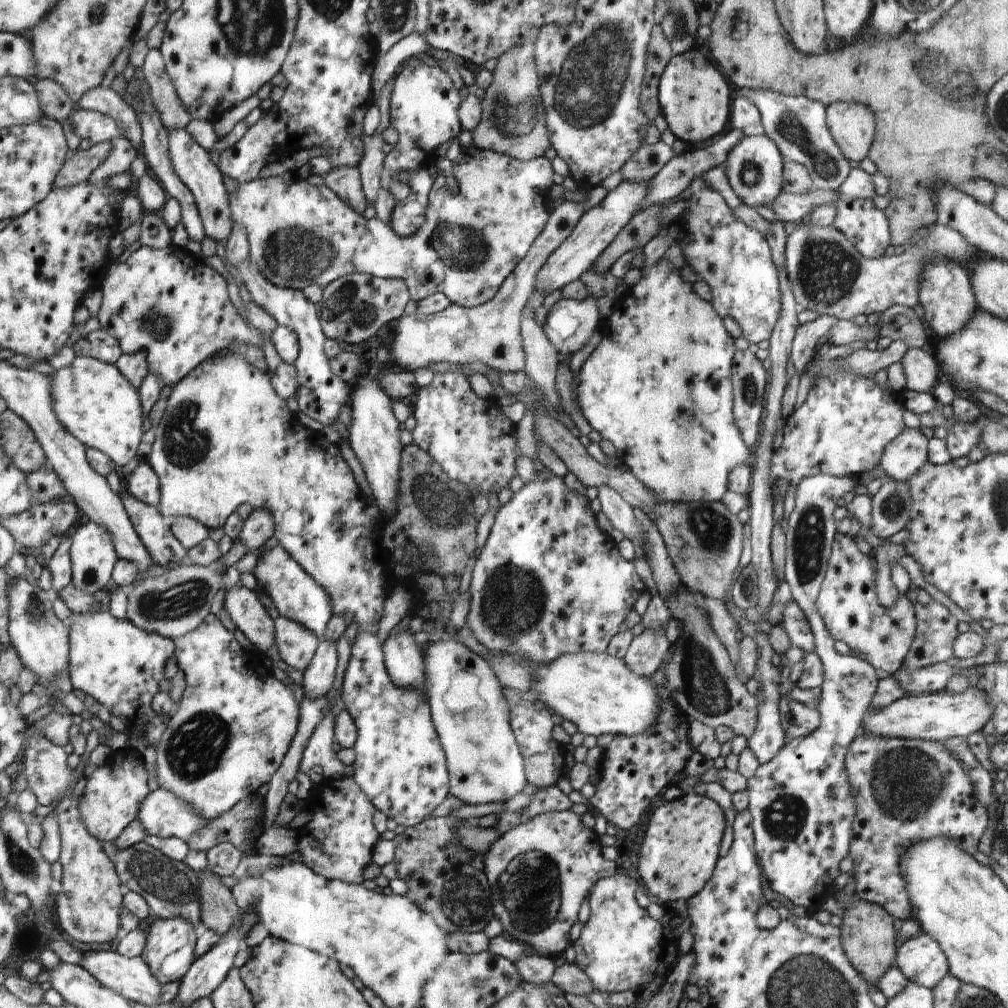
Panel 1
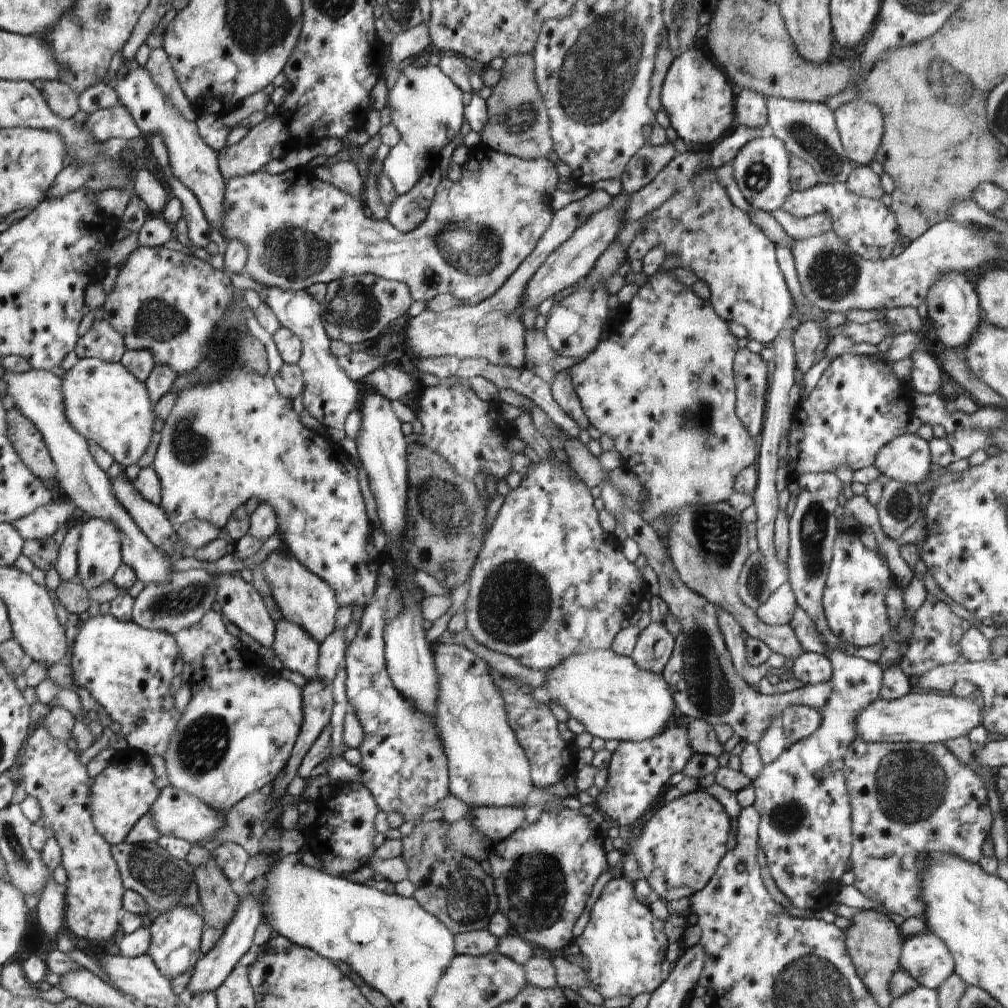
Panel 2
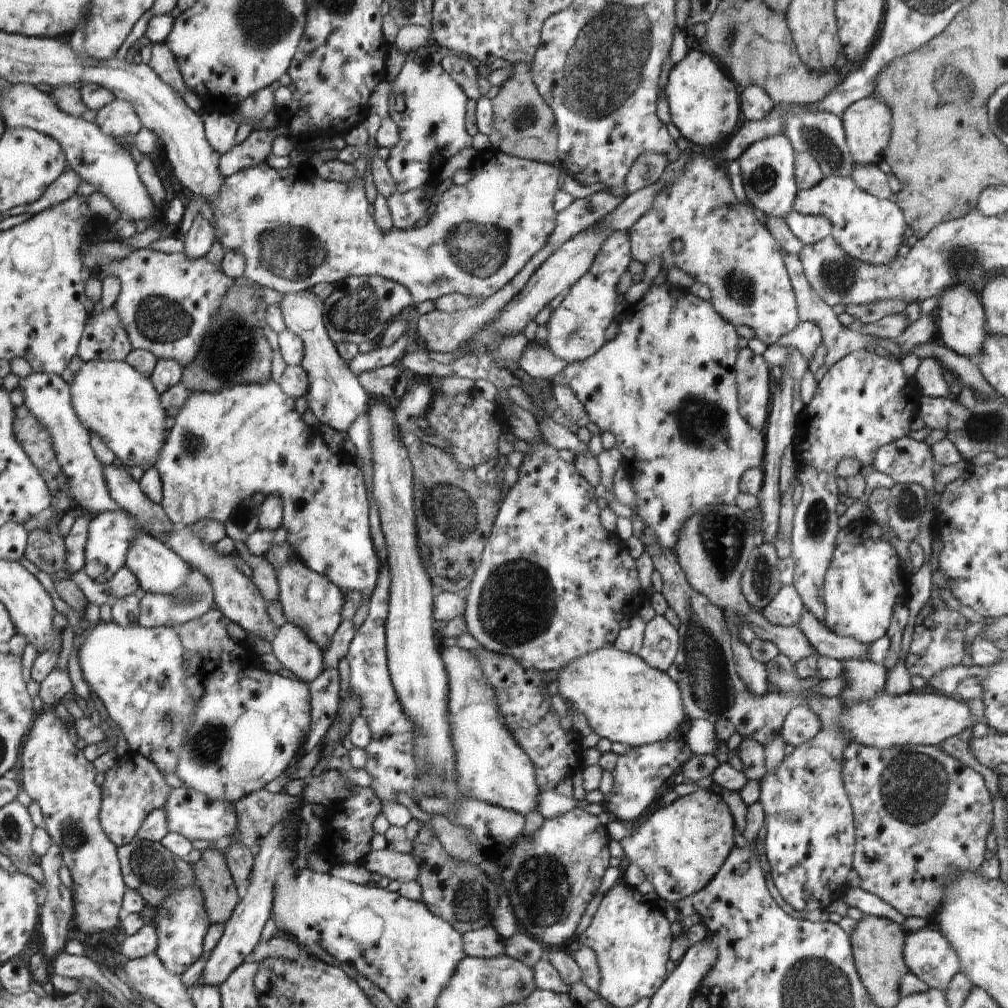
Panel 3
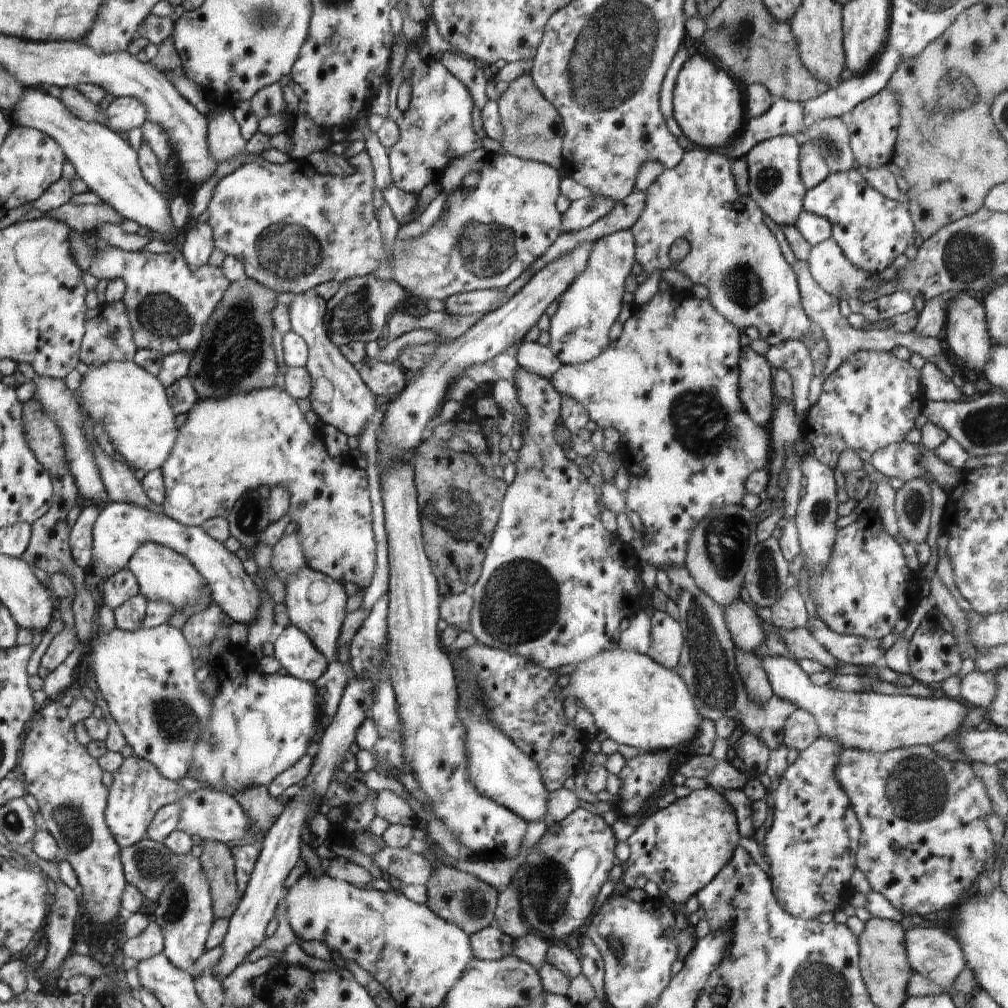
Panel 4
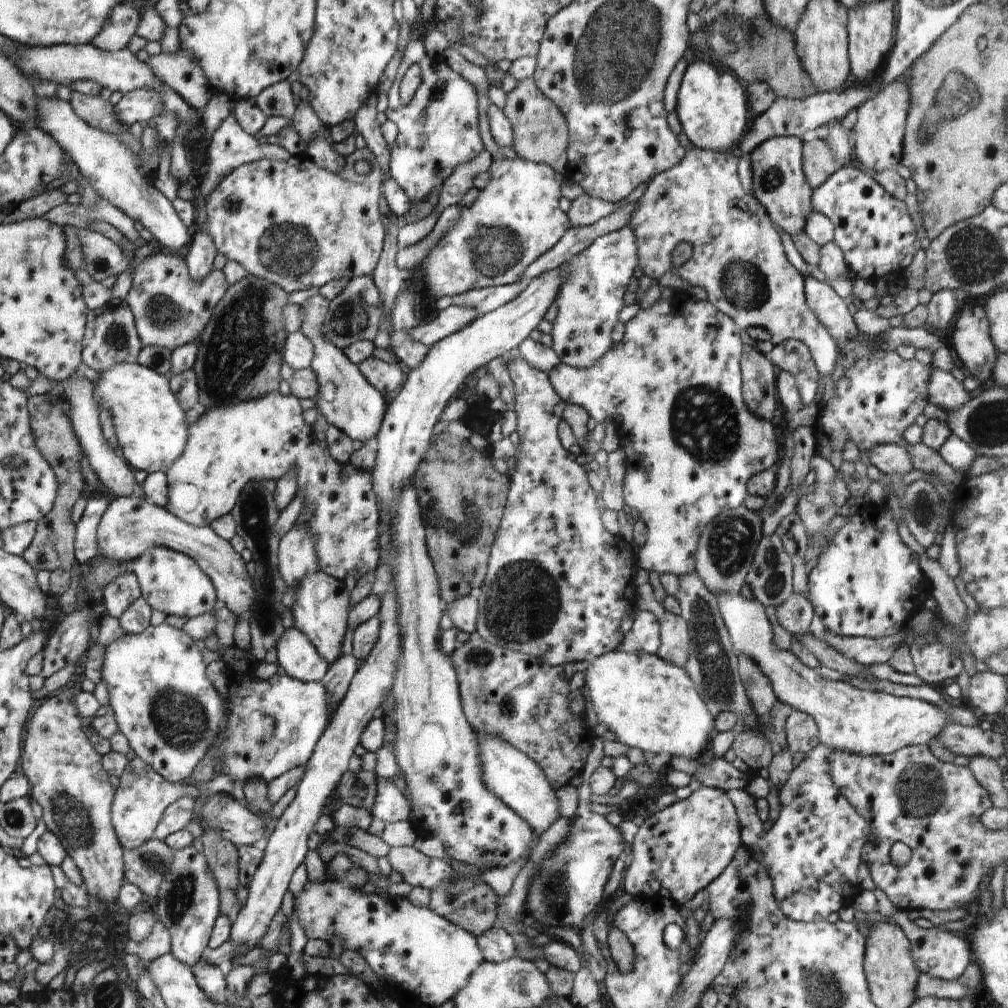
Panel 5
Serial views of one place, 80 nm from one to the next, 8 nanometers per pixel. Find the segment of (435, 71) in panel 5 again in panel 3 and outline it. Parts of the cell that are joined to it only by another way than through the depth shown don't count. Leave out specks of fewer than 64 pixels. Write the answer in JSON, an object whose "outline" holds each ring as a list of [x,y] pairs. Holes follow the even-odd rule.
{"outline":[[[408,61],[403,64],[396,80],[391,84],[391,95],[388,103],[389,115],[398,127],[400,140],[394,148],[391,148],[386,164],[395,180],[398,192],[405,193],[424,186],[430,180],[430,174],[434,174],[434,170],[440,164],[448,162],[448,159],[454,156],[456,152],[472,146],[473,138],[466,131],[466,122],[464,121],[466,118],[466,102],[468,102],[468,97],[464,94],[464,90],[450,78],[440,63],[417,64],[416,61]],[[398,96],[403,96],[405,100],[405,109],[402,112],[398,112],[394,106]]]}

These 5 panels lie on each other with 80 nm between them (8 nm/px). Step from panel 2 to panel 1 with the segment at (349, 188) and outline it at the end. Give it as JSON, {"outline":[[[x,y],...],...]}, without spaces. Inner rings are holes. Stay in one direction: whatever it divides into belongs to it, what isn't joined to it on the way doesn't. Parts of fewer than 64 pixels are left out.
{"outline":[[[332,167],[324,176],[324,182],[345,203],[353,207],[354,212],[362,214],[370,202],[361,185],[361,173],[358,167]]]}

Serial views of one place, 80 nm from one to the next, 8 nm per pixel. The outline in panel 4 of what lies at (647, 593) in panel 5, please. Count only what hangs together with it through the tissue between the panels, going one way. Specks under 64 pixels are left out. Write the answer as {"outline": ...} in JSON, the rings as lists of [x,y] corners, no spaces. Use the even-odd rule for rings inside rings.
{"outline":[[[656,610],[651,617],[650,640],[646,655],[668,670],[676,668],[684,646],[684,633],[679,621],[664,611]]]}

